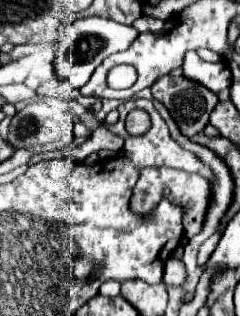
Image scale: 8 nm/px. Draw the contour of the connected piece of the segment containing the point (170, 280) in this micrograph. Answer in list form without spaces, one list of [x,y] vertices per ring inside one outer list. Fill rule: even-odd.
[[[170,258],[164,266],[164,282],[168,286],[182,286],[186,284],[188,274],[186,274],[186,266],[180,258]]]

